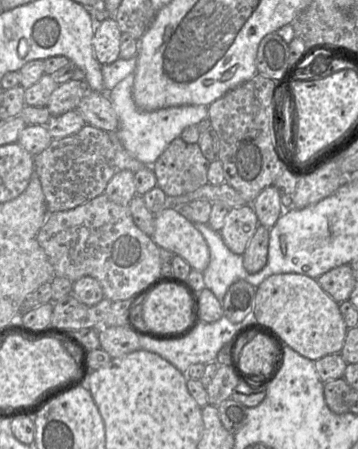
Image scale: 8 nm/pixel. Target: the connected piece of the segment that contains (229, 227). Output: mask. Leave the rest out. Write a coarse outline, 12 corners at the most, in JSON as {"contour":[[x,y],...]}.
{"contour":[[251,204],[229,208],[220,230],[243,255],[259,221]]}

